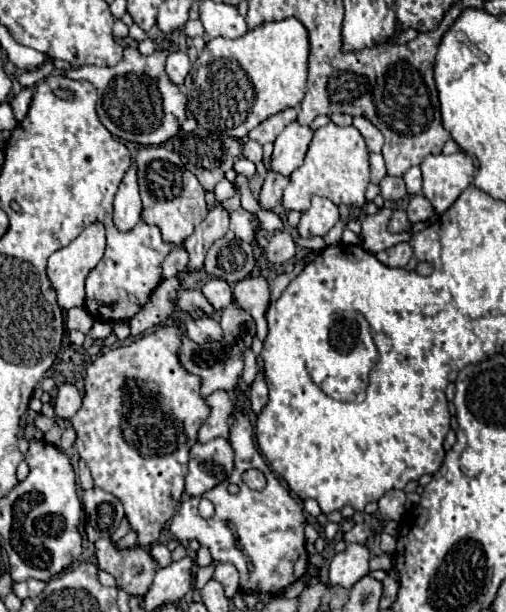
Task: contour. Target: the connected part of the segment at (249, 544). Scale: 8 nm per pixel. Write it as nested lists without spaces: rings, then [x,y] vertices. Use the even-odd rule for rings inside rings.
[[[235,406],[233,414],[229,416],[229,444],[235,452],[235,468],[231,472],[231,476],[227,480],[223,480],[221,484],[217,484],[215,488],[211,488],[209,492],[205,492],[201,498],[207,498],[213,502],[215,506],[215,514],[213,518],[209,520],[203,520],[197,512],[197,506],[199,506],[199,500],[201,498],[185,498],[177,510],[177,514],[173,516],[171,520],[171,534],[173,538],[177,538],[179,542],[191,542],[191,540],[197,540],[201,546],[209,548],[211,556],[215,562],[229,562],[237,568],[239,572],[239,588],[243,594],[271,594],[271,596],[281,596],[283,590],[287,586],[291,586],[293,582],[297,582],[305,572],[307,572],[307,566],[309,566],[309,552],[305,548],[305,536],[303,536],[303,530],[305,530],[305,514],[301,510],[301,506],[291,498],[289,490],[277,480],[277,476],[271,472],[271,468],[265,464],[263,456],[259,454],[257,446],[255,446],[255,440],[253,440],[253,426],[249,422],[249,416],[239,408]],[[247,468],[257,468],[265,474],[267,478],[267,486],[257,492],[257,490],[249,490],[245,486],[245,482],[241,480],[241,474],[247,470]],[[227,522],[233,524],[233,528],[227,528]]]

